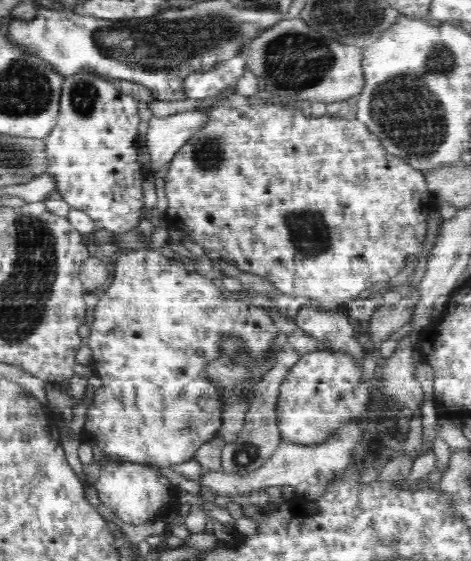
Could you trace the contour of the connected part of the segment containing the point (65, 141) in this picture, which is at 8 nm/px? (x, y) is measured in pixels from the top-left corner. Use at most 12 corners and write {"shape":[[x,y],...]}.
{"shape":[[64,78],[55,190],[114,236],[144,213],[138,101]]}

